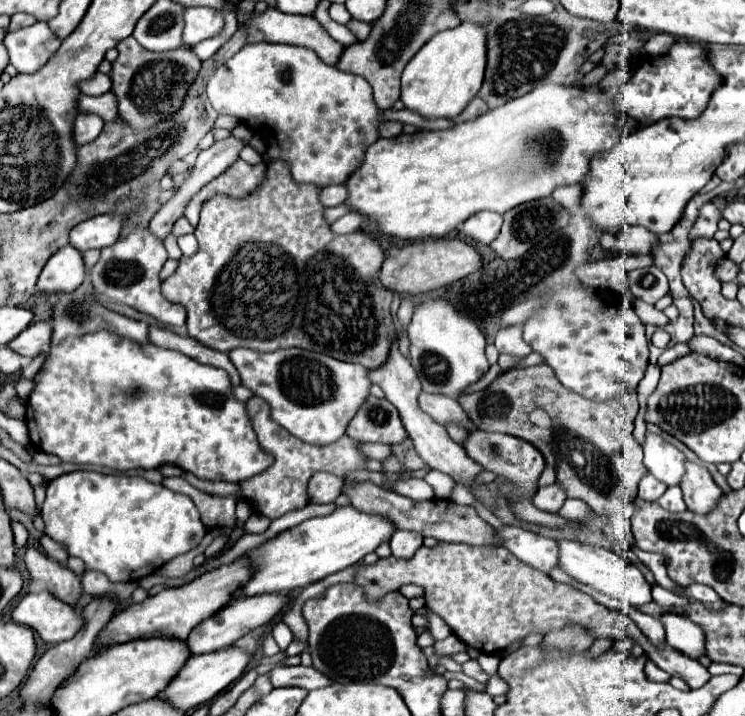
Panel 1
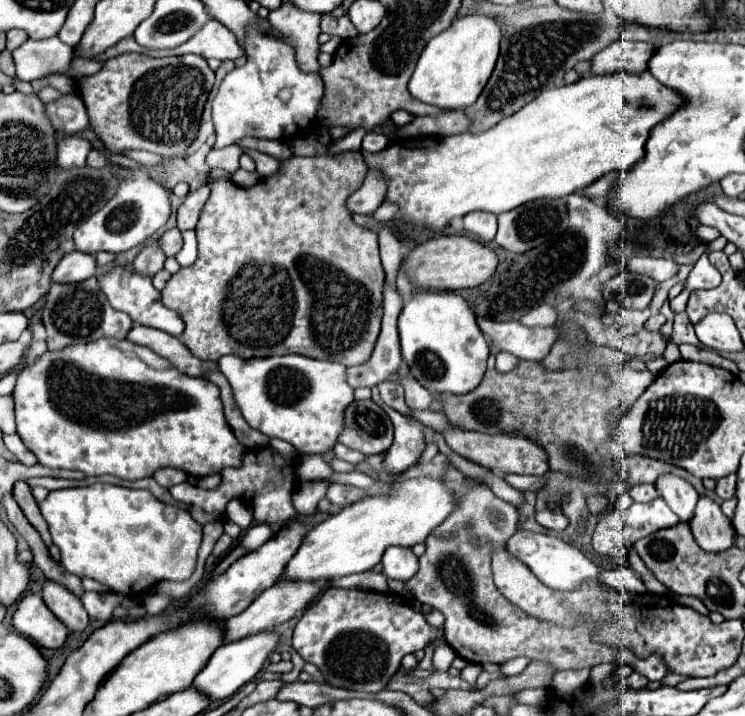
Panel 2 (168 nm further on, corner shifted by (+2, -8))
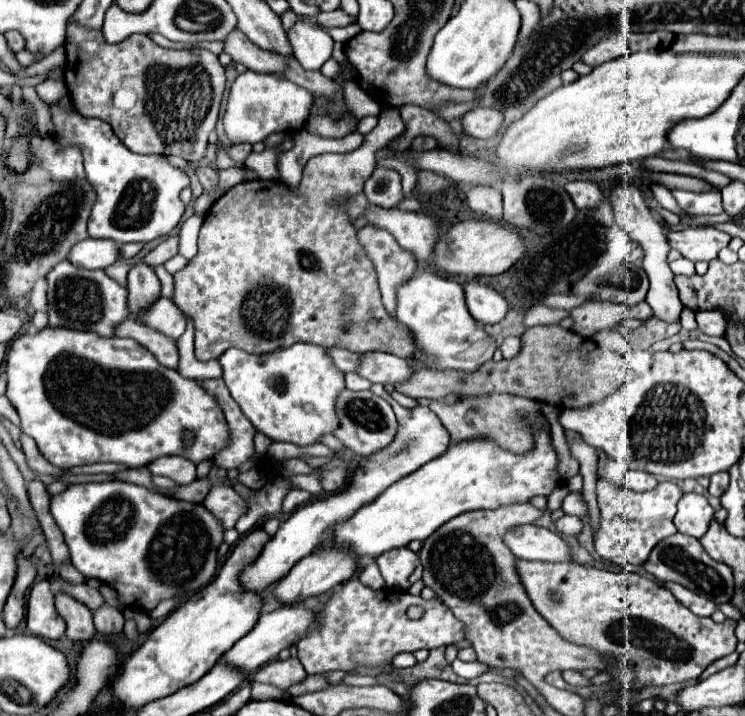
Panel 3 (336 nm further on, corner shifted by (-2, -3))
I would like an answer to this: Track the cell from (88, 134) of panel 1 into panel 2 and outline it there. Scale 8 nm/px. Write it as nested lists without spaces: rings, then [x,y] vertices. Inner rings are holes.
[[[72,135],[58,141],[58,165],[60,167],[82,167],[86,165],[86,157],[92,151],[92,143],[84,137]]]

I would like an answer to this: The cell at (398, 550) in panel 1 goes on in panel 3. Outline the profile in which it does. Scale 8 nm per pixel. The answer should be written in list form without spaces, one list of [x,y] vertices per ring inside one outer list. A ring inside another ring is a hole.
[[[396,548],[376,558],[380,572],[390,590],[408,590],[422,578],[422,564],[416,552],[408,548]]]

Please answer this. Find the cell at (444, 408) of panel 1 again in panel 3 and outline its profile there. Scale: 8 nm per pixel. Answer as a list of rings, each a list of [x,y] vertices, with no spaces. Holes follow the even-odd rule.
[[[364,352],[360,354],[356,374],[370,380],[372,384],[396,384],[412,376],[408,360],[386,354],[386,352]]]

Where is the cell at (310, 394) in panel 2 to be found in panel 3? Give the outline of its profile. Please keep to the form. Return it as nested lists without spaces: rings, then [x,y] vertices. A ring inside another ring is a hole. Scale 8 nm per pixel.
[[[302,342],[268,354],[248,354],[230,348],[218,362],[222,364],[222,380],[232,398],[254,428],[268,438],[308,446],[338,426],[334,402],[336,394],[344,390],[344,374],[336,370],[324,348]]]

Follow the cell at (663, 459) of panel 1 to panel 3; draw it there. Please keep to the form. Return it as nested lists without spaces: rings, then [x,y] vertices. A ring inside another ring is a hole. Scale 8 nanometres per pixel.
[[[684,494],[678,506],[678,514],[674,518],[674,524],[678,532],[688,534],[692,538],[702,538],[712,522],[714,510],[708,504],[704,496],[698,494]]]

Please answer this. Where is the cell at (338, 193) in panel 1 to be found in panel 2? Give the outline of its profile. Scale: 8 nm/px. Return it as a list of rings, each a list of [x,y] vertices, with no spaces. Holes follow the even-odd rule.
[[[370,171],[368,177],[366,177],[366,181],[362,183],[362,187],[348,197],[346,207],[352,213],[370,215],[372,211],[376,211],[382,205],[384,191],[386,191],[386,187],[384,187],[380,175],[376,175],[376,171],[374,173]]]

